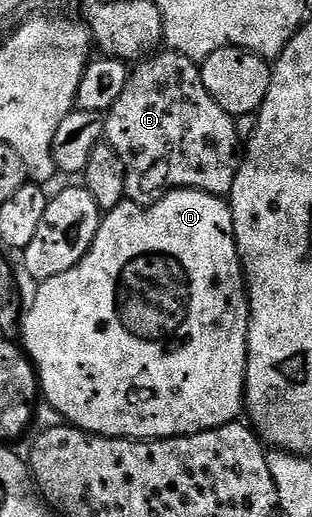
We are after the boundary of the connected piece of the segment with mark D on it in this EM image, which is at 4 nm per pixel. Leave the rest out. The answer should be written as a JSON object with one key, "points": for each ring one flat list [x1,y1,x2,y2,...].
{"points":[[169,190,162,198,156,199,152,206,139,206,136,202,123,201,118,204,118,208,107,211,101,217,98,236,94,244,70,268,70,272,62,272,62,276,50,276,50,280,39,283,31,295,32,307,27,307,22,318,22,345,29,358,32,359,33,366,36,367,38,375,38,390,43,401,49,402,65,423,71,424,77,430,87,430,89,434,99,434,105,438,131,438,133,440,151,440,154,438,181,438,187,434,197,434,203,430,213,430,222,424,230,424,241,417,244,405,244,386,247,384,248,372,248,333,250,332,250,304,248,303,248,284,244,280,244,266,240,262,240,253,236,247,236,237,234,236,234,216,231,205,221,195,207,194,201,190]]}

